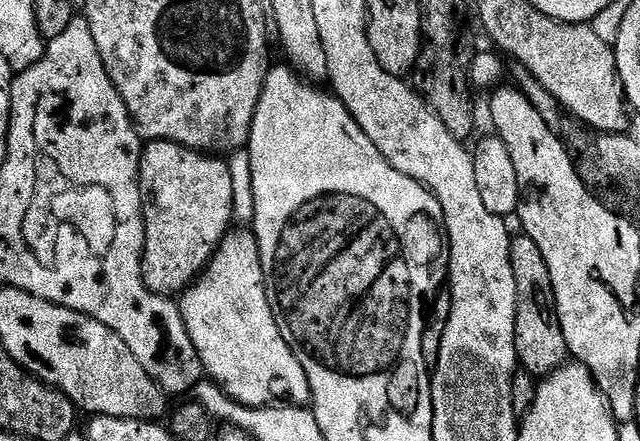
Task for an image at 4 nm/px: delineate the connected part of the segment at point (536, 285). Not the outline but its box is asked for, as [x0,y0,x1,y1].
[511,235,569,379]

